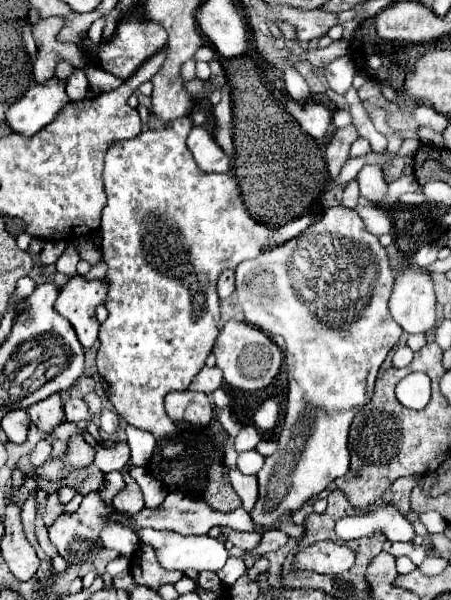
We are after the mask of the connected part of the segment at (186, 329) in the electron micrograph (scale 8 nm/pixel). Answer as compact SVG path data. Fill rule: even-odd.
M149 116L149 128L145 132L141 132L137 138L131 140L117 140L113 146L109 146L109 150L105 152L105 172L103 172L103 180L105 180L105 192L107 192L107 206L103 210L103 218L101 218L101 236L103 236L103 258L107 264L107 274L105 274L105 282L109 286L107 290L107 298L105 298L105 308L109 312L107 320L101 324L99 330L99 352L97 352L97 368L99 368L99 376L107 382L107 398L109 402L115 406L115 410L127 420L127 424L141 428L145 432L151 432L157 442L163 440L173 440L177 438L177 426L169 420L169 416L165 416L165 408L163 408L163 398L173 392L173 390L187 390L191 380L197 376L197 372L205 366L207 356L213 350L213 344L217 340L219 334L219 296L217 296L217 278L223 270L227 268L235 268L237 264L241 264L243 260L251 260L257 258L263 250L271 248L271 246L279 246L283 244L281 240L273 242L273 230L269 226L263 226L259 222L255 222L245 206L243 206L243 198L237 186L237 180L231 174L207 174L201 172L193 160L193 154L189 152L185 140L189 136L189 128L193 128L193 120L191 116L181 116L173 122L163 122L157 116Z

